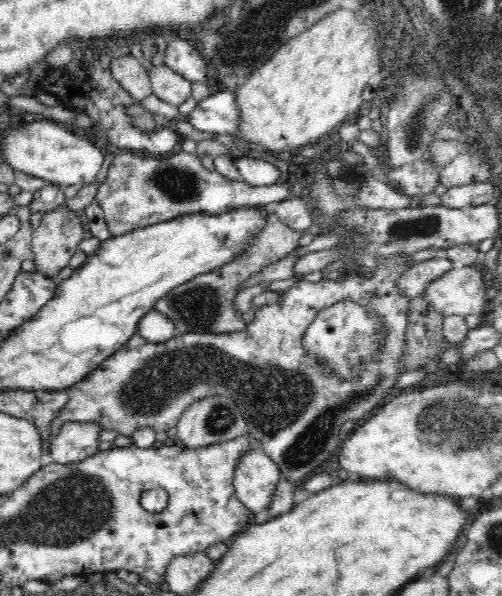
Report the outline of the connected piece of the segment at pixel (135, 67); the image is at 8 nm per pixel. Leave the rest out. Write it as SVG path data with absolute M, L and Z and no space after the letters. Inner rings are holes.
M132 54L113 58L111 70L114 79L137 100L137 104L153 93L149 72Z

